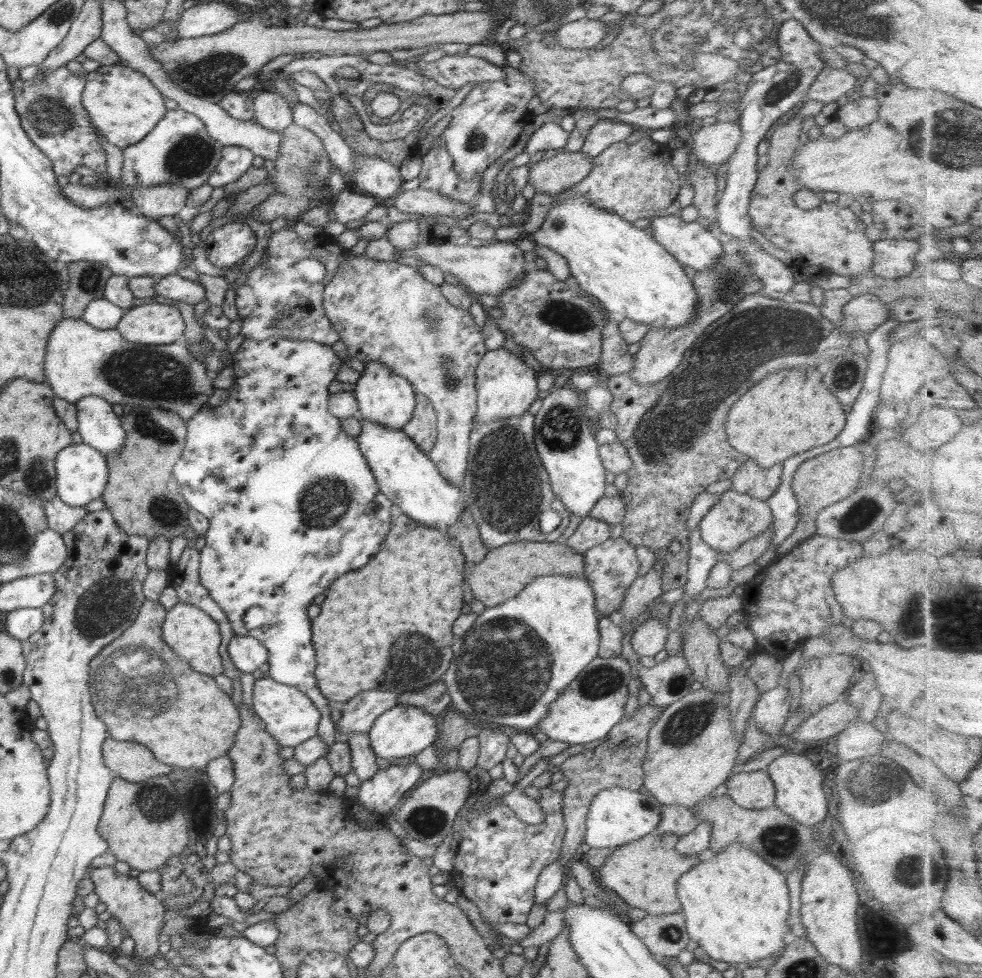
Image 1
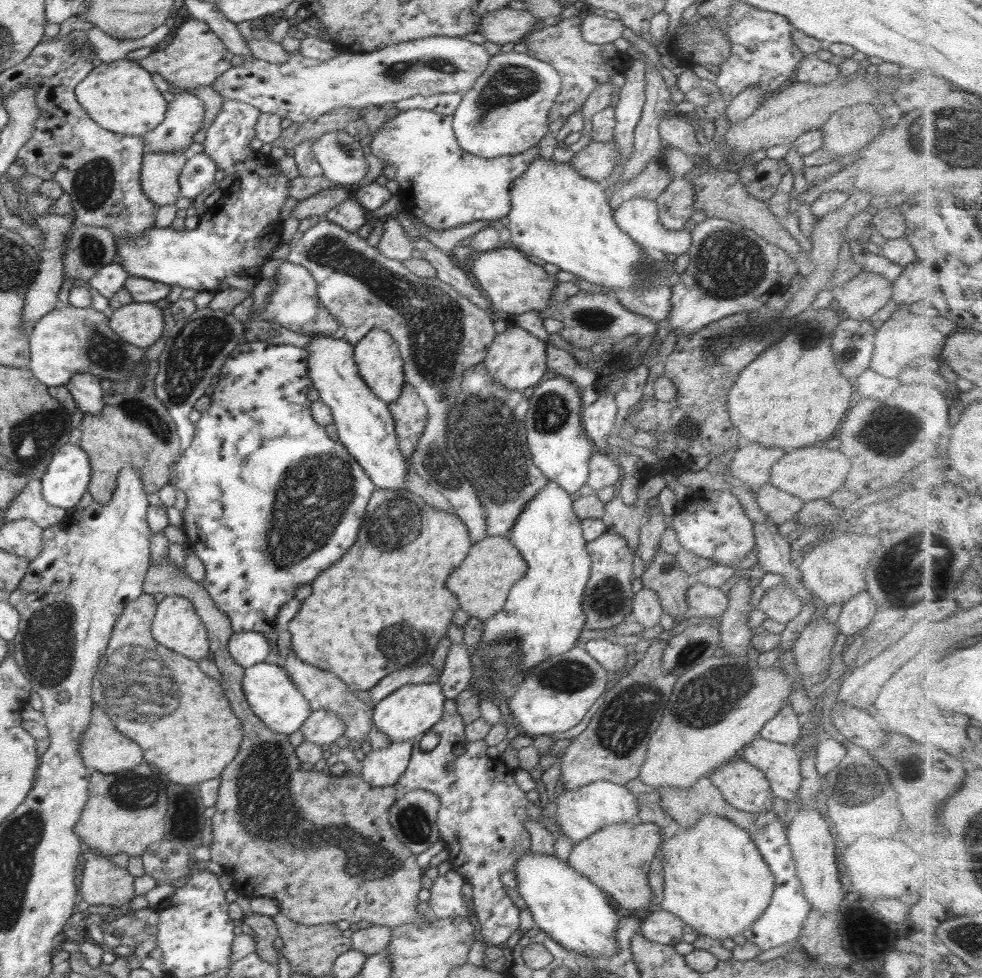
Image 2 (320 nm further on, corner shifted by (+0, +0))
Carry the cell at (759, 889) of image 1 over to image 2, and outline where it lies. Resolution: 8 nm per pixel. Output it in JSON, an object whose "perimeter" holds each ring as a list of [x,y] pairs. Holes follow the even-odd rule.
{"perimeter":[[[706,814],[694,826],[665,839],[658,854],[662,861],[664,892],[657,905],[674,913],[700,935],[718,939],[743,934],[760,918],[774,892],[774,876],[749,832],[727,818]]]}

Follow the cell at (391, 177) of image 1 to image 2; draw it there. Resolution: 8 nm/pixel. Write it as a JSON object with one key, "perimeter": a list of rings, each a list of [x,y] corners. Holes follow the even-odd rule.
{"perimeter":[[[333,131],[314,140],[312,152],[314,152],[316,162],[322,167],[323,175],[334,182],[336,186],[349,188],[364,178],[368,172],[368,162],[364,158],[360,142],[342,131]]]}

